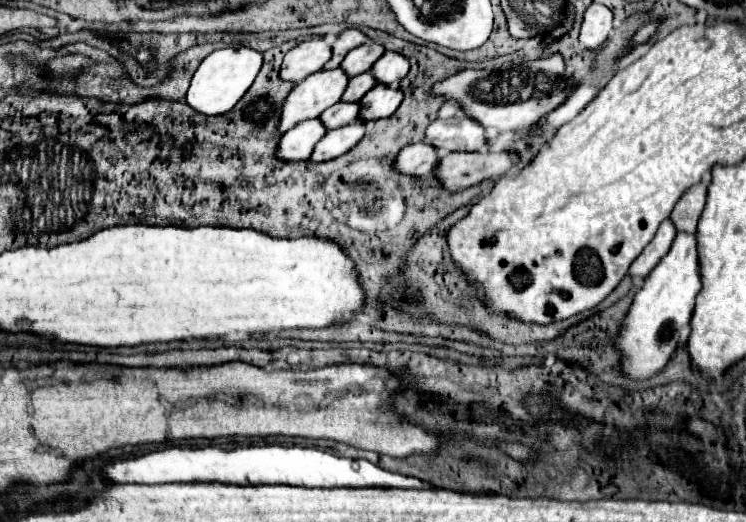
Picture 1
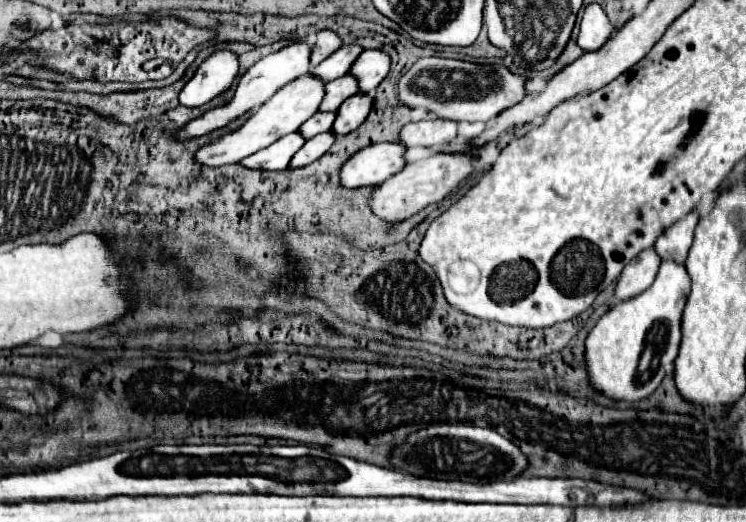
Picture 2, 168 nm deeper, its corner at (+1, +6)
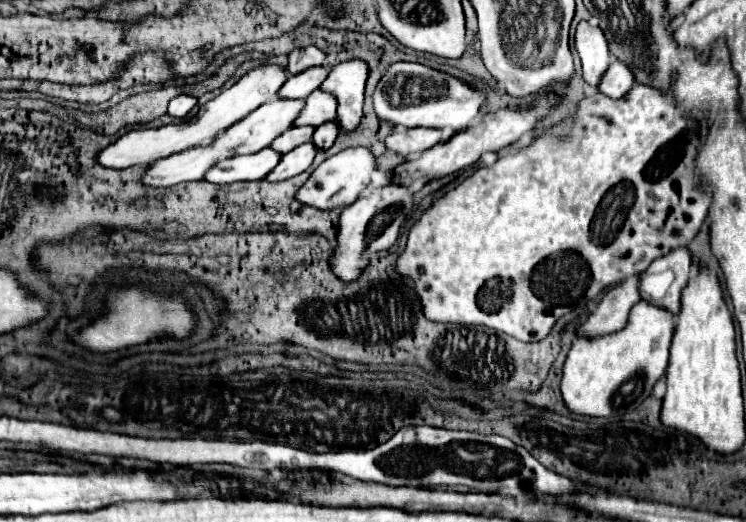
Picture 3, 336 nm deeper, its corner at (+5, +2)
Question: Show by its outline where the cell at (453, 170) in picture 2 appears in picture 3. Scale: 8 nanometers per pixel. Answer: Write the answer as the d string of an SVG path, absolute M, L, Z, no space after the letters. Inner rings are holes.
M384 185L366 197L358 197L348 205L338 219L338 233L334 253L330 253L330 267L340 281L356 281L362 269L370 263L370 251L390 249L398 237L402 217L412 211L412 193L402 185Z

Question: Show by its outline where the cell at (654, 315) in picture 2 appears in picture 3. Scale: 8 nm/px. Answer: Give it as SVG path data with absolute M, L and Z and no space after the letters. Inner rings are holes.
M638 301L622 331L594 339L574 339L560 381L562 401L568 411L586 417L612 417L634 411L666 373L672 333L674 317L666 309Z

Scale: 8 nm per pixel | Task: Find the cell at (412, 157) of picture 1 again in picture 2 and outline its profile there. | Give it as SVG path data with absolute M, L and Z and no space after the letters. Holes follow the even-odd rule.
M376 143L360 149L340 173L344 187L362 187L362 185L378 185L390 179L402 165L406 147L402 143Z

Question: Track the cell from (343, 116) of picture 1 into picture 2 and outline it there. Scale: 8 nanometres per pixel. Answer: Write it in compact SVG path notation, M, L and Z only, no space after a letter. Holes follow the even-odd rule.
M318 111L306 123L302 123L300 133L304 135L304 139L310 139L310 137L314 137L318 133L330 131L332 125L334 125L334 117L336 117L336 113L322 113L322 111Z

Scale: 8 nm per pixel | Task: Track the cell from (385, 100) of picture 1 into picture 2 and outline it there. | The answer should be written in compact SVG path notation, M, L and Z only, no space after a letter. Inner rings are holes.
M356 93L348 97L348 101L342 103L338 109L338 117L332 125L332 131L336 135L346 135L358 129L358 125L362 125L362 121L366 121L366 117L370 115L372 105L374 105L374 97L370 97L368 93Z

